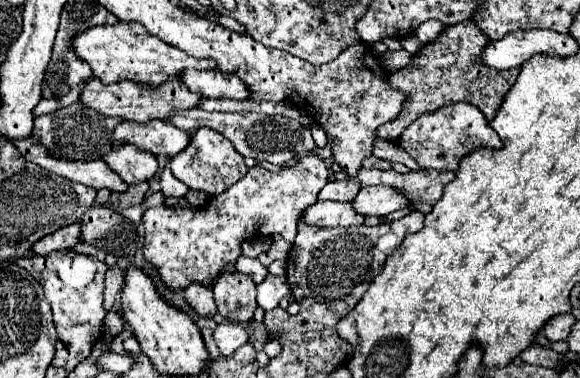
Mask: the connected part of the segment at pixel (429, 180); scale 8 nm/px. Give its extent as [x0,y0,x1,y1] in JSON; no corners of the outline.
[358,169,454,209]

